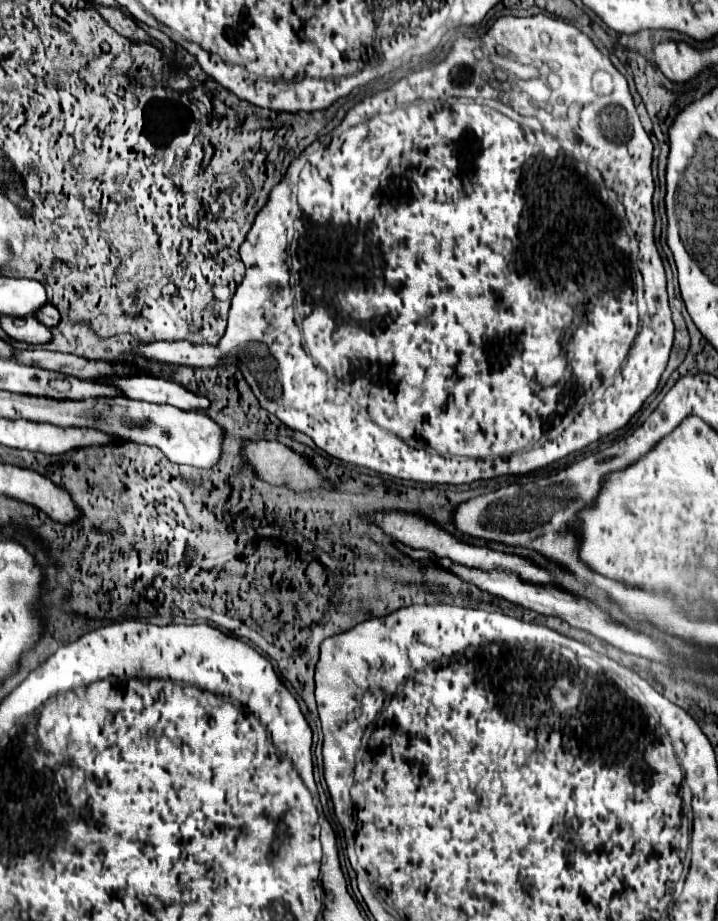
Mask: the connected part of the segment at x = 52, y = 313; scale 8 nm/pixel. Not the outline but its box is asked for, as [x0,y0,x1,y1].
[34,304,60,328]

